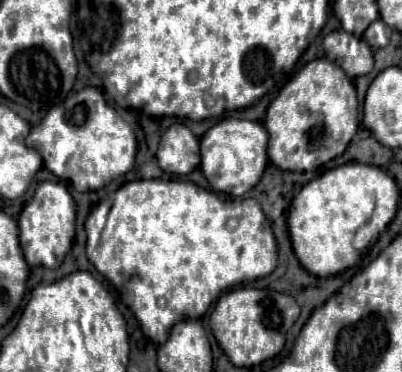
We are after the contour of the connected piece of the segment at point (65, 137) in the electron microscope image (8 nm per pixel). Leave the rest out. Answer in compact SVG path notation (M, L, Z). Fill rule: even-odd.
M84 87L50 108L46 117L32 127L26 145L42 155L46 169L68 181L76 191L96 191L108 181L128 173L136 155L132 127L104 101L102 91L96 87Z

